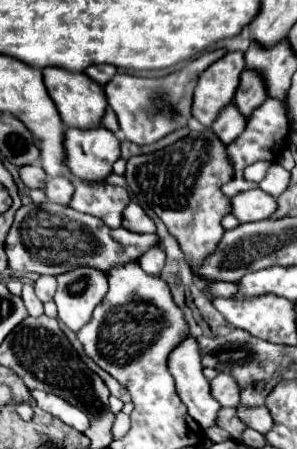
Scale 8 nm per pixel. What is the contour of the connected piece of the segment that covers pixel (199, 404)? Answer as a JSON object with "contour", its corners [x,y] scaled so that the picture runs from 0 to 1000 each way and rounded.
{"contour":[[[630,753],[569,793],[569,829],[589,842],[589,864],[630,918],[690,958],[731,944],[737,895],[710,882],[704,846],[684,837],[677,784],[657,753]]]}

